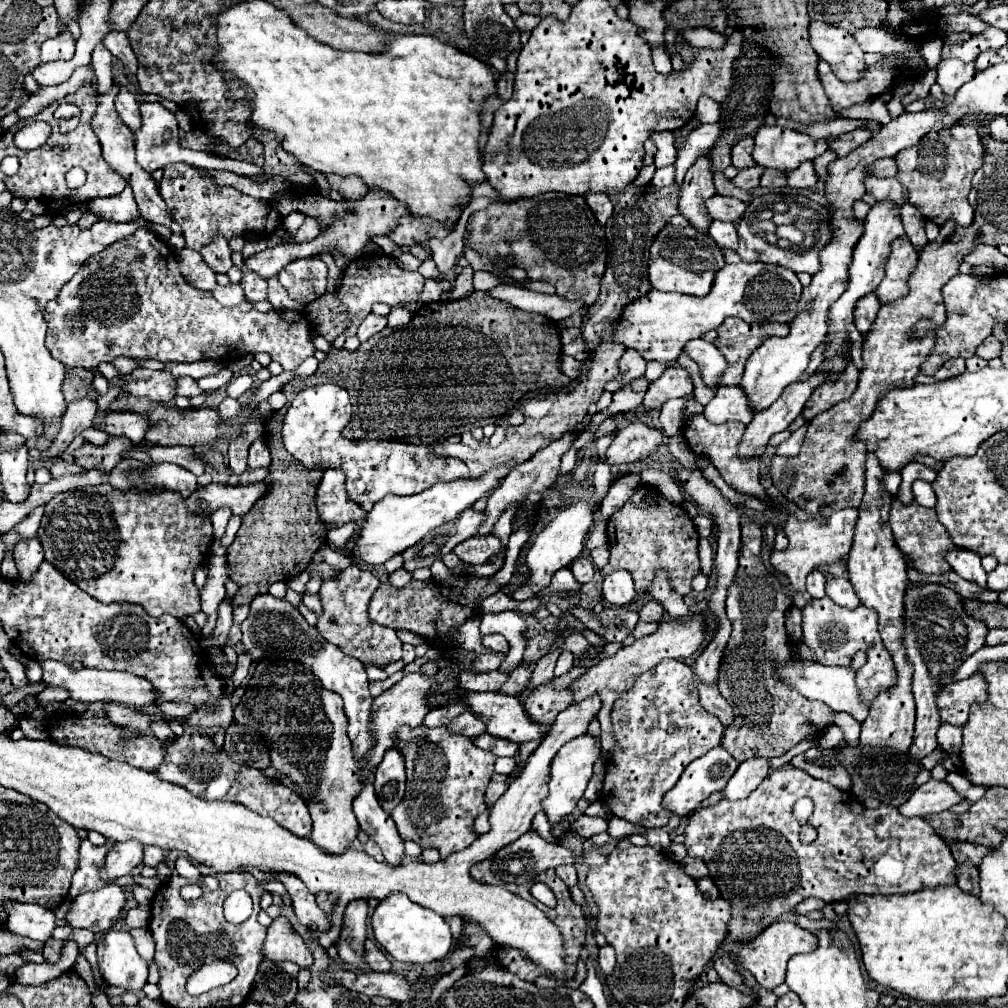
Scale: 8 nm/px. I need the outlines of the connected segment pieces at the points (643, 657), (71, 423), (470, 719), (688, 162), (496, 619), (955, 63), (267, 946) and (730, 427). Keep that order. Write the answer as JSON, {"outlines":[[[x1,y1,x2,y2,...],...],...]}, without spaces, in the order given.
{"outlines":[[[691,615,685,619,671,619,658,624,658,630,654,634,648,634,640,640,634,640,630,646,620,648,614,656,602,658,598,664,590,666,584,676,580,676,580,680,572,682,572,694,574,694,574,702,580,702,588,696,602,696,602,708,600,708,600,720,602,718,610,718,610,708,614,704,614,700,624,694,628,688,632,688,634,680,644,674,646,670,652,670,658,662,666,660,666,658,676,658,676,660,684,660,688,656,692,656,696,650,700,650,702,642,706,636,706,622,702,615]],[[90,396,72,402,70,408,68,408,68,412,62,416,62,428,60,428,54,444,50,446,50,450,43,452,37,451,36,449,29,449,29,455,41,456,41,459,55,459,58,454,62,454,62,452,66,450,66,446,68,446,82,430,86,430,86,428,92,426,92,420,94,420,96,412,98,412,98,408,96,408,96,404,92,402]],[[464,712,464,716,456,716,456,720,452,720,452,724,448,724,446,728,448,732,462,732,464,736,474,738,474,736,480,736,486,726,478,716]],[[702,124,690,132,684,146,678,148,678,158,674,162,675,182,678,186,682,186,686,170,696,162,696,158,700,154,706,154,712,148,712,144,716,144,716,136,720,136,718,124]],[[500,612,500,614,482,614,480,618,480,632,484,635,502,634,508,644,510,652,502,662,500,670,510,672,514,666,520,664,524,656,524,648,528,642,528,622,518,612]],[[950,58,950,60,940,60,938,64,938,84,942,86,944,94,948,98,952,98,958,88,962,84,966,84,968,80,972,80,976,74,974,70,974,62,962,62,962,60,956,60,956,58]],[[278,916,272,920,268,928,268,936,264,942,264,958,268,960,292,960,298,966,312,966,312,952,292,928,286,916]],[[702,414,690,418,688,426,684,428,684,438,690,446,690,450,694,450,696,454,700,456,706,456,710,458,710,462,716,466,716,470,722,474,722,478,726,480,728,486,732,486,734,490,742,492,742,494,748,494,748,496,764,496,766,490,762,488,762,484,758,482,758,458,754,460,748,460,748,462,742,462,738,456,736,456,736,450,738,450,738,442,744,434,746,426,740,424,740,422,726,422,726,424,712,424,708,422]]]}

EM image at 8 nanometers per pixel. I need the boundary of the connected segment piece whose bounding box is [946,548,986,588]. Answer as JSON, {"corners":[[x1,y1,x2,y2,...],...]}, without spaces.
{"corners":[[954,548,952,552,946,554,948,558,948,564,950,568,960,574,964,580,970,580,970,582,976,582,978,586,986,586,986,572,980,564,980,556,976,556,974,552,966,552,966,550,960,550,960,548]]}

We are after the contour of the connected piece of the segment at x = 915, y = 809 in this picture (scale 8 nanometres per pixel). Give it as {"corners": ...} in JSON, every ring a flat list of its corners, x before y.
{"corners":[[928,780,898,810,908,818,912,818,912,816,926,818,930,814,938,814,938,812,948,810,950,806,958,804,960,800,962,800,962,796,946,780,942,780,942,782]]}

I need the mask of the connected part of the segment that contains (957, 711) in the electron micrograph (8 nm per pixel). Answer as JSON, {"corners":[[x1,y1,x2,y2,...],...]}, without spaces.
{"corners":[[976,672,966,680,952,682,948,688,942,688,936,696,936,706,940,712,942,724,952,724,952,726,964,726,968,722,968,710,972,702,984,702,988,700,986,692,986,682,984,678]]}

